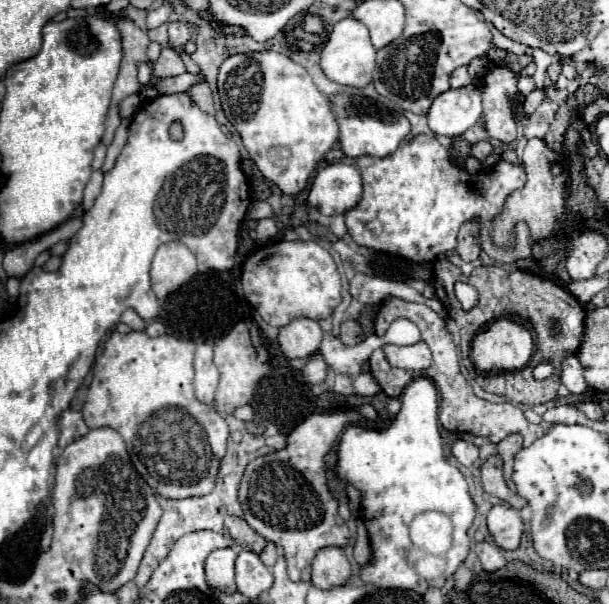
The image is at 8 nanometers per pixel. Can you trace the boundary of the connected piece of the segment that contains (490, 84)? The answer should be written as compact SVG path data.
M493 66L481 78L483 114L481 124L493 140L511 144L517 136L517 118L511 98L517 96L519 74L509 66Z

